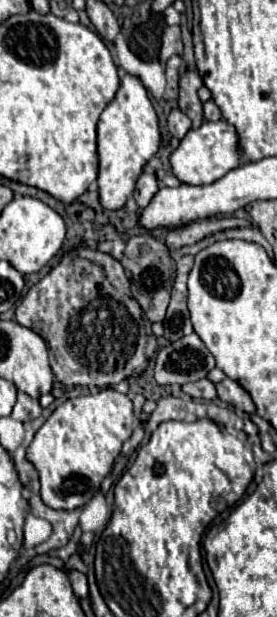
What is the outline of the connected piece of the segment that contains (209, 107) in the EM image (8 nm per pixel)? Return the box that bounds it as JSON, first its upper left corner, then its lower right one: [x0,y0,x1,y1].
[204,99,222,121]

